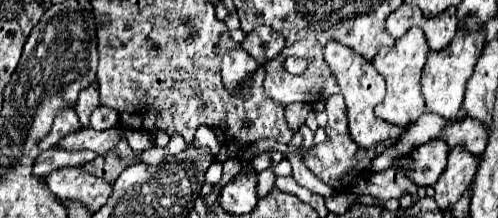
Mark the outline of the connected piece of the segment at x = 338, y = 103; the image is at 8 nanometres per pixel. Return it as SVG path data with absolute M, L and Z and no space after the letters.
M336 94L334 98L326 100L326 114L328 114L328 124L326 124L326 140L322 144L316 144L306 156L304 156L304 164L308 166L308 170L320 178L324 183L335 187L346 186L346 180L353 180L356 176L360 176L360 172L371 173L372 160L376 156L380 156L386 148L390 148L392 144L396 144L396 140L386 140L382 142L378 148L370 148L370 150L362 150L360 146L356 146L356 142L352 140L350 132L348 132L348 118L346 118L346 104L344 98L340 94Z

